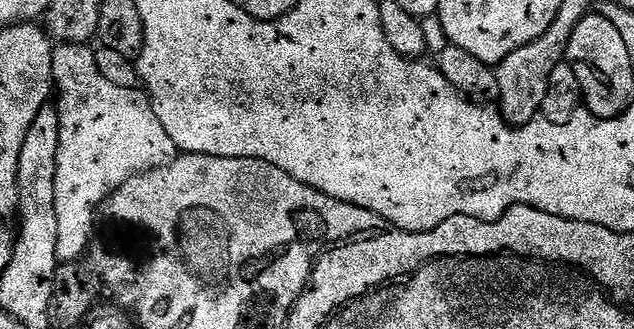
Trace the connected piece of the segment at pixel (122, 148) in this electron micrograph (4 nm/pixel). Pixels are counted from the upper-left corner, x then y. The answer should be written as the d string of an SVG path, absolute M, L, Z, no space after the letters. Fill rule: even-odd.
M59 44L55 48L53 58L53 78L57 89L57 100L59 96L57 107L61 126L61 142L57 146L55 209L59 221L71 220L80 242L87 246L93 240L91 231L94 228L96 231L97 228L96 209L103 201L129 178L170 164L177 155L177 149L173 138L169 138L169 134L165 131L165 126L161 126L161 118L157 118L155 105L151 103L151 98L146 91L138 87L113 86L113 82L109 82L109 78L105 78L101 70L97 70L94 47L87 44Z

